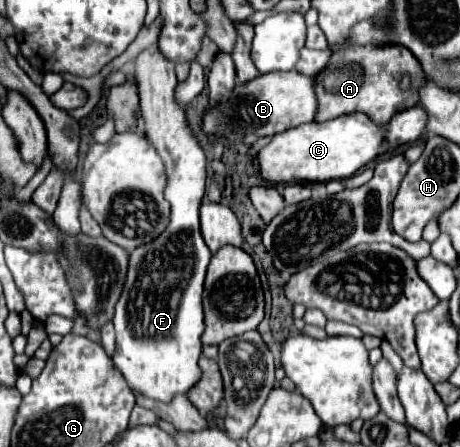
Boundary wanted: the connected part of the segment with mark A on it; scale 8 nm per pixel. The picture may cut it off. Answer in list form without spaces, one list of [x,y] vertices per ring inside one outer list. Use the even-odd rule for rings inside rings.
[[[389,43],[389,45],[353,45],[345,47],[341,51],[335,51],[331,55],[329,67],[323,69],[323,73],[317,75],[315,79],[315,89],[317,89],[317,117],[315,121],[327,121],[345,113],[355,113],[361,111],[377,125],[387,125],[387,121],[403,109],[409,109],[417,105],[419,97],[417,91],[407,91],[403,93],[399,89],[399,81],[403,73],[415,75],[415,79],[423,79],[423,69],[421,63],[413,57],[413,53],[407,47]]]

